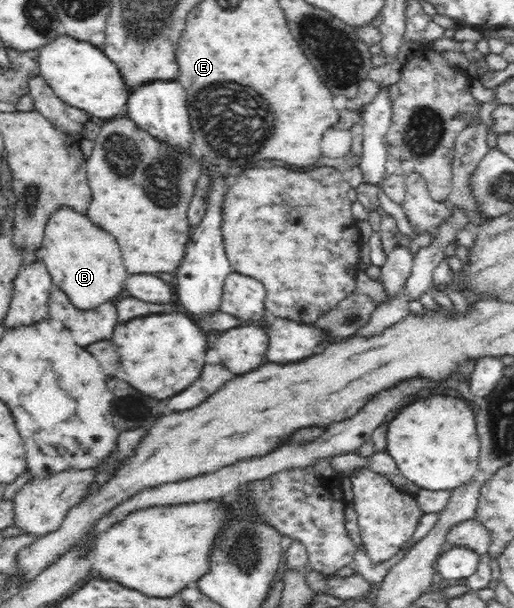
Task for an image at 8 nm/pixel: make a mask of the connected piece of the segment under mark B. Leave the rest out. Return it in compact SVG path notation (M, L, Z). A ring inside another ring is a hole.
M57 206L51 214L36 256L37 260L46 264L54 286L66 292L77 308L94 309L104 301L125 294L129 273L116 239L104 228L95 225L85 214L70 206Z

